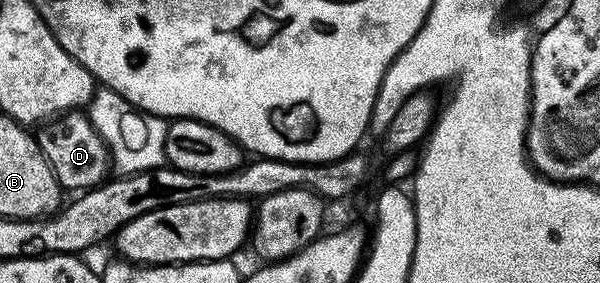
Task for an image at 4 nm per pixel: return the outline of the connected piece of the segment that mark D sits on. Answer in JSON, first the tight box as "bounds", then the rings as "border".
{"bounds":[36,111,112,190],"border":[[[71,111],[61,114],[57,119],[45,122],[37,130],[36,136],[40,151],[44,155],[44,159],[48,159],[58,184],[62,186],[63,190],[95,189],[97,185],[107,180],[109,173],[106,172],[111,172],[112,169],[110,150],[106,148],[104,139],[96,132],[85,112]]]}

